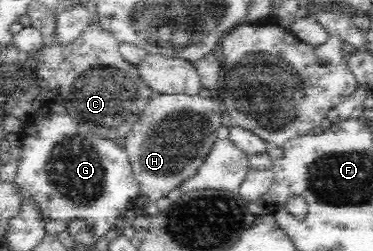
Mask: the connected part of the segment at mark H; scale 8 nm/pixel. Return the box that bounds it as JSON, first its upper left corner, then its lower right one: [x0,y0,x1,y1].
[120,95,224,204]

